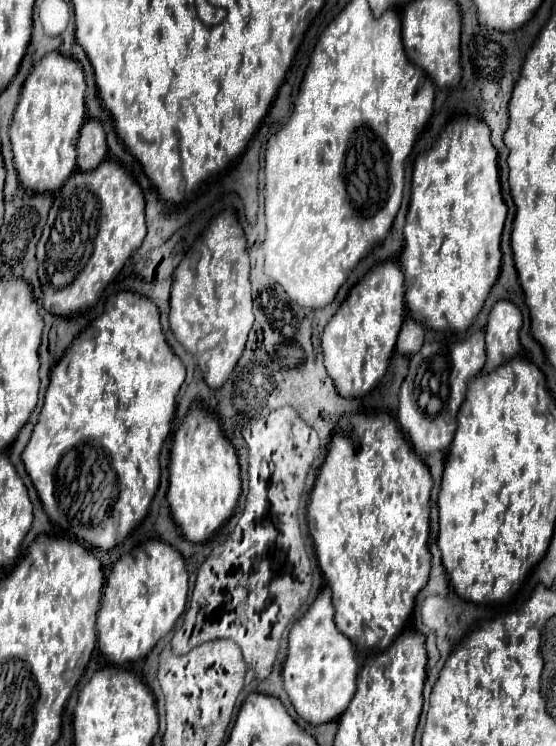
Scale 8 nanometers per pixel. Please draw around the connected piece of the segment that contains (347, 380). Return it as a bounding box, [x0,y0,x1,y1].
[322,261,404,397]

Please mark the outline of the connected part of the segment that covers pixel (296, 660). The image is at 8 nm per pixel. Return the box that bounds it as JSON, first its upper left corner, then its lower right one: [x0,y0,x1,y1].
[282,587,356,725]

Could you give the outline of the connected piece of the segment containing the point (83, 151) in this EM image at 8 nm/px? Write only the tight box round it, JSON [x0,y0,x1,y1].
[78,119,108,171]

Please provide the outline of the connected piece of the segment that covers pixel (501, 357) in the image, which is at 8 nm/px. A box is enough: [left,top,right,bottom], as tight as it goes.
[486,301,522,371]

